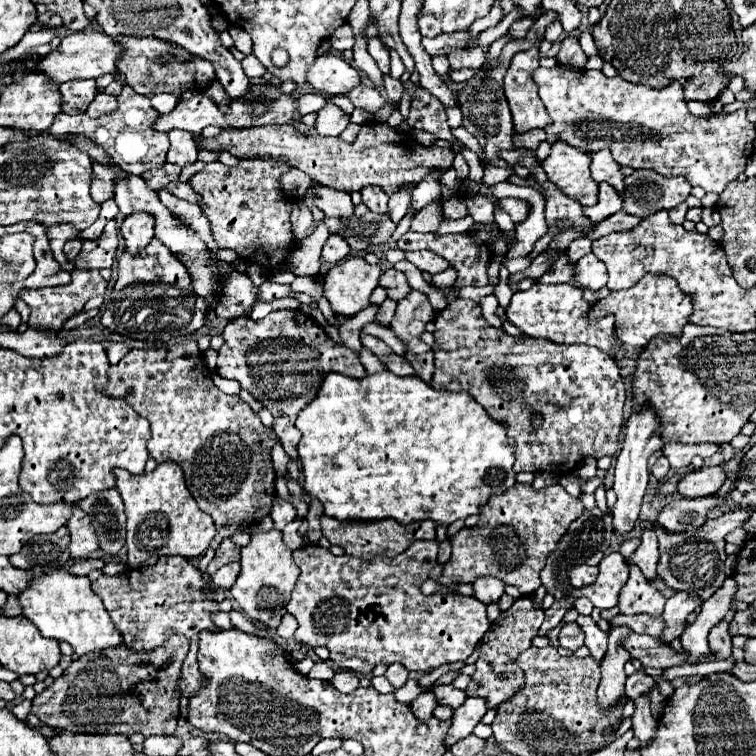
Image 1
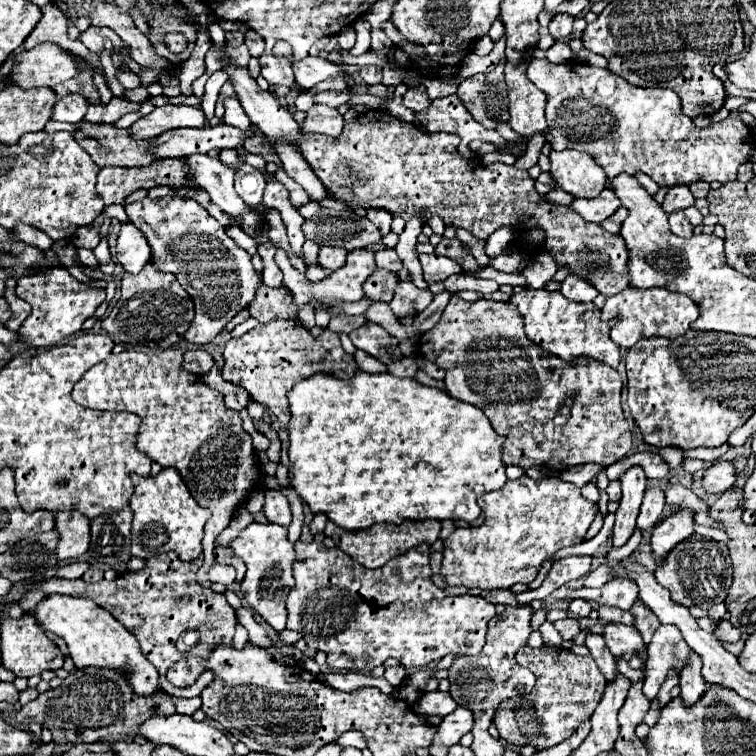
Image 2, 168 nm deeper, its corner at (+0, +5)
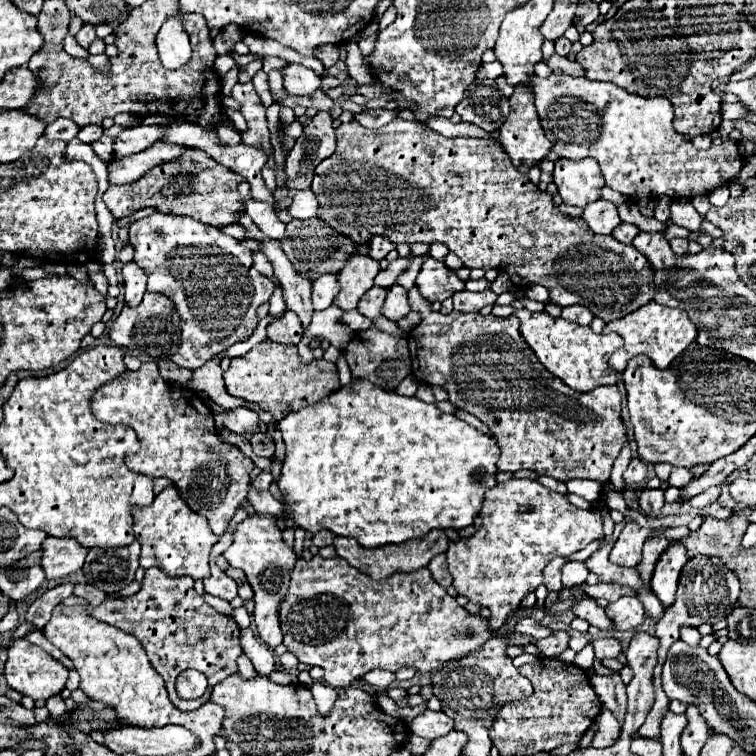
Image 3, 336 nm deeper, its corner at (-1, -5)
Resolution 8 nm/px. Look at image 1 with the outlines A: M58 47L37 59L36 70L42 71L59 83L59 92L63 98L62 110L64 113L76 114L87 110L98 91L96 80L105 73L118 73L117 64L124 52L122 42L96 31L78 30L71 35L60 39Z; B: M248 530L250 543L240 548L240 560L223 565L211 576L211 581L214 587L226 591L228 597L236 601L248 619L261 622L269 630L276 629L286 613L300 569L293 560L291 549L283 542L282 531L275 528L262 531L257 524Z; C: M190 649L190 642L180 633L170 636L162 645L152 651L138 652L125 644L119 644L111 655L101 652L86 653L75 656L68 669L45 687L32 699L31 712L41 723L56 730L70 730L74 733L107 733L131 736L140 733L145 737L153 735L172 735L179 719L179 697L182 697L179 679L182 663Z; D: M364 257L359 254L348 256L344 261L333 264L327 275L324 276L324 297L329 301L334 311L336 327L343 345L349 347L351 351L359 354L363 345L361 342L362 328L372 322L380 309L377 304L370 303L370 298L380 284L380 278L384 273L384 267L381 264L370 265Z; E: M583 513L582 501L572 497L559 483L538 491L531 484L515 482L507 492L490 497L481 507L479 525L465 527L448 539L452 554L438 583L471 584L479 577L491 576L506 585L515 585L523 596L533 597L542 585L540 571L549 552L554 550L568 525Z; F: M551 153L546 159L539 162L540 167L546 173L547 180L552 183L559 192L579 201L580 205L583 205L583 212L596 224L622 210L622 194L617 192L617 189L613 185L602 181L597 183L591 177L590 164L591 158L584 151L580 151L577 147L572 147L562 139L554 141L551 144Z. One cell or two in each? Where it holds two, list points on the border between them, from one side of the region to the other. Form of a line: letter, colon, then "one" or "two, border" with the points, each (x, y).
A: two, border (96, 79), (90, 77), (70, 78), (59, 83)
B: two, border (240, 560), (239, 571), (234, 583), (226, 591)
C: one
D: two, border (370, 303), (352, 315), (335, 314)
E: one
F: two, border (598, 183), (597, 201), (594, 205), (584, 208)

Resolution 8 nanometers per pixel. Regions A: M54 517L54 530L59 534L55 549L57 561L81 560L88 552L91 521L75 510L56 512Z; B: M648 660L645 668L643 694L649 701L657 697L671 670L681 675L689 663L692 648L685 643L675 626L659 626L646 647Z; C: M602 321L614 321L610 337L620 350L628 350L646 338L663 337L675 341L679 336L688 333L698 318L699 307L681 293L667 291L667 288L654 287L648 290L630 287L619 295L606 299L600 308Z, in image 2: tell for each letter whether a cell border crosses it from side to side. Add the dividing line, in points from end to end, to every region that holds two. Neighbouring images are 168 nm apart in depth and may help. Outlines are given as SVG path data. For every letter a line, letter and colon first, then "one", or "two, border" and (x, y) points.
A: one
B: one
C: one

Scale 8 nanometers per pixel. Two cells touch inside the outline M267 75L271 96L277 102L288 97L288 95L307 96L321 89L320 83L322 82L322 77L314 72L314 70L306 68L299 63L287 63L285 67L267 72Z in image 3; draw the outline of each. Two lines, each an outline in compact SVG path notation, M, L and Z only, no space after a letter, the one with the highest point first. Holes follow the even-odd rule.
M287 63L283 70L284 89L289 95L307 96L321 89L322 77L299 63Z
M284 67L267 72L269 90L272 98L277 102L281 101L281 99L284 99L285 97L288 97L289 95L289 92L284 89L283 70Z

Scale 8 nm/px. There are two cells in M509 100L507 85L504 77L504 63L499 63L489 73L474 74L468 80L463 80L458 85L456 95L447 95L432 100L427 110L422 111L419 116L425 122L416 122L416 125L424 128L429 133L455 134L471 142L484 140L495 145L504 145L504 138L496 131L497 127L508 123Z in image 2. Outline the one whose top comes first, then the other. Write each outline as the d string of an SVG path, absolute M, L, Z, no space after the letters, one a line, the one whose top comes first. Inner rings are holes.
M504 63L489 73L474 74L458 85L456 93L472 119L487 129L508 123L509 100L504 77Z
M447 95L432 100L427 110L422 111L419 116L425 122L416 122L416 125L424 128L429 133L455 134L471 142L484 140L495 145L504 145L504 138L496 129L487 129L472 119L462 100L457 95Z

